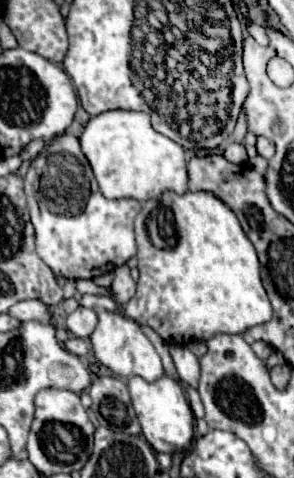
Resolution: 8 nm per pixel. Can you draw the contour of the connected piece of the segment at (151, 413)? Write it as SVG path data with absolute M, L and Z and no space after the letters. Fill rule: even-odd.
M164 374L156 382L146 382L140 376L130 376L128 390L130 390L136 416L142 426L142 434L156 452L174 452L190 446L194 436L194 414L190 410L190 404L182 388L170 376Z

